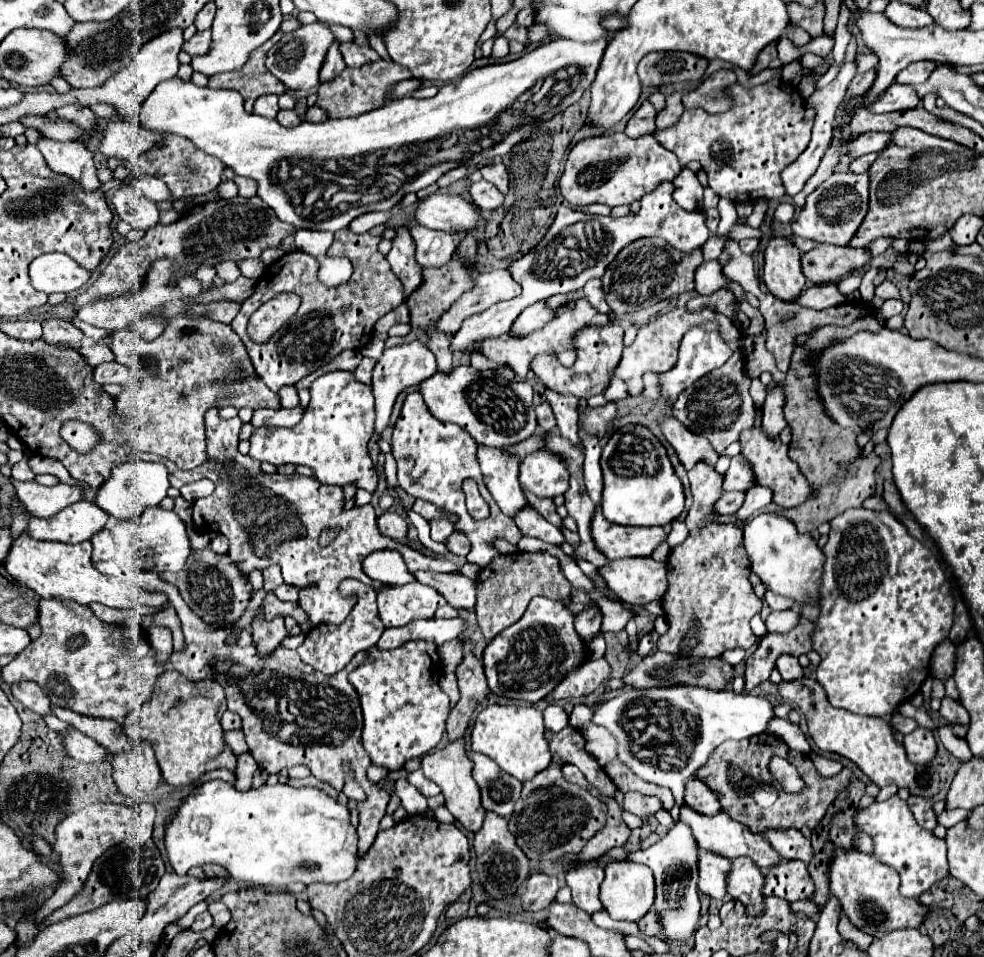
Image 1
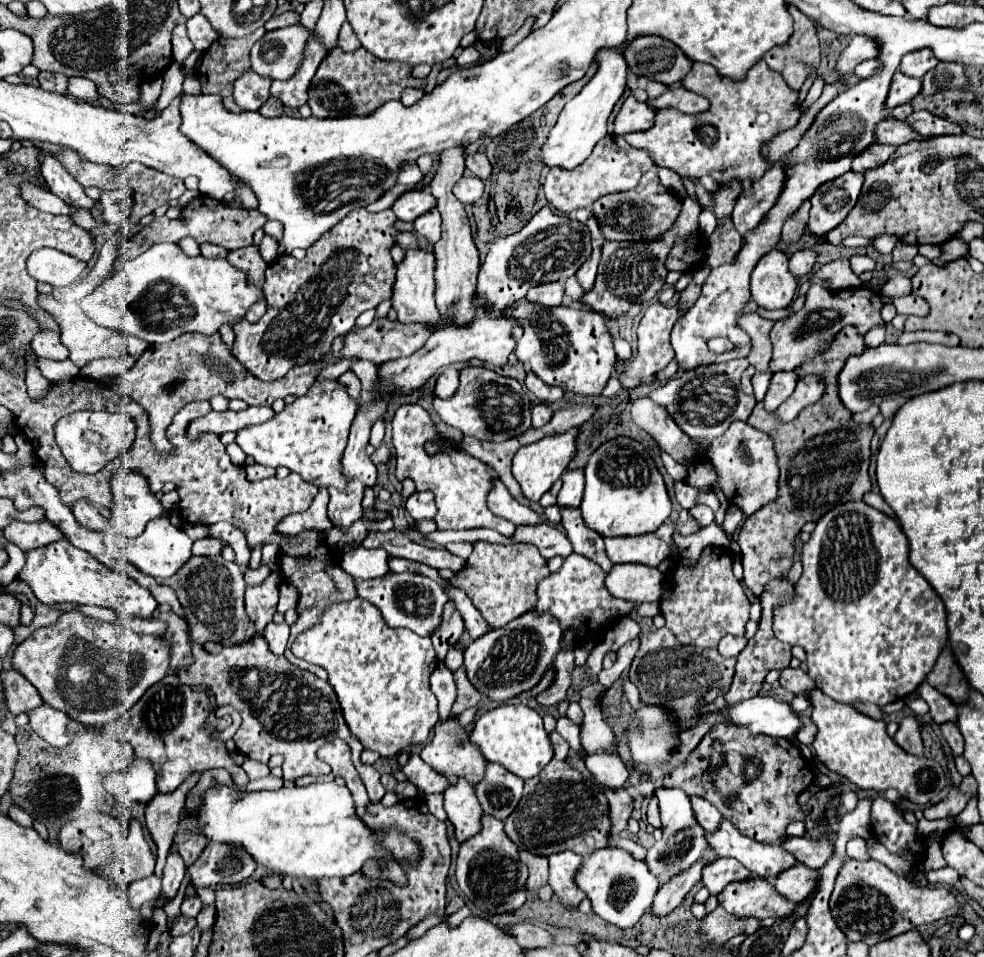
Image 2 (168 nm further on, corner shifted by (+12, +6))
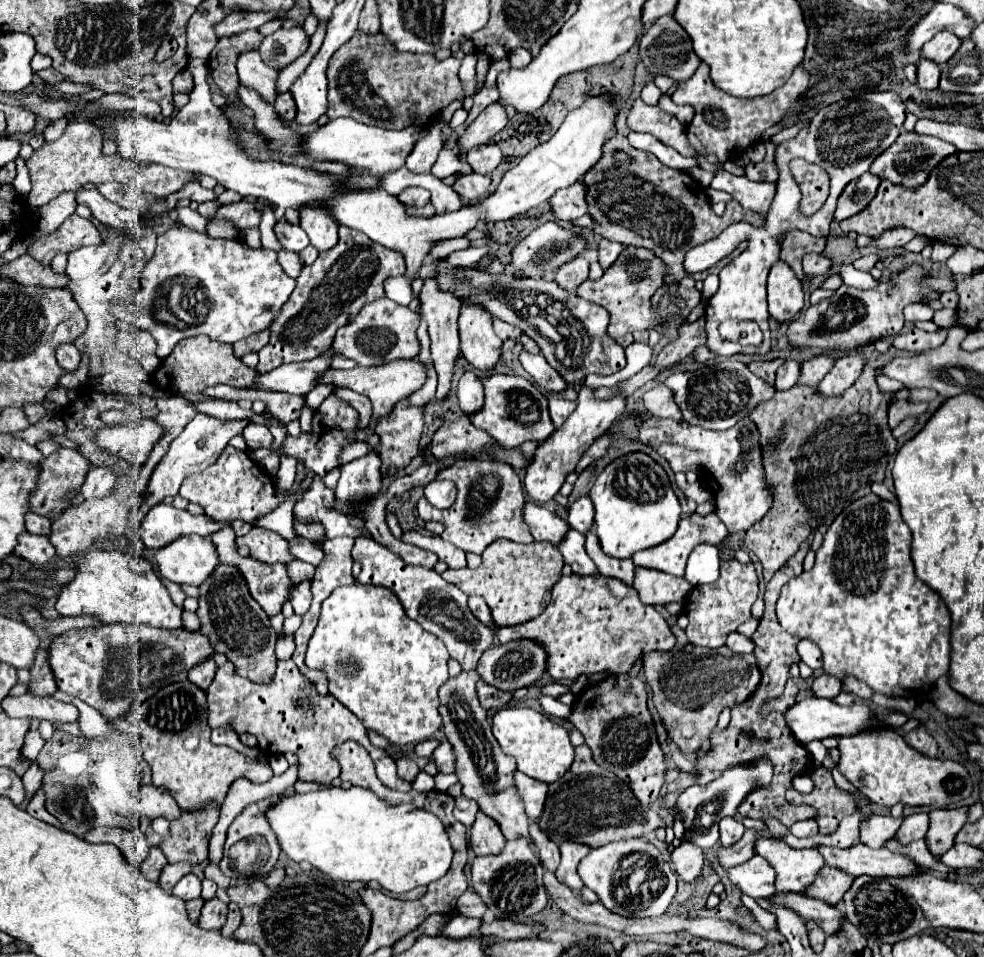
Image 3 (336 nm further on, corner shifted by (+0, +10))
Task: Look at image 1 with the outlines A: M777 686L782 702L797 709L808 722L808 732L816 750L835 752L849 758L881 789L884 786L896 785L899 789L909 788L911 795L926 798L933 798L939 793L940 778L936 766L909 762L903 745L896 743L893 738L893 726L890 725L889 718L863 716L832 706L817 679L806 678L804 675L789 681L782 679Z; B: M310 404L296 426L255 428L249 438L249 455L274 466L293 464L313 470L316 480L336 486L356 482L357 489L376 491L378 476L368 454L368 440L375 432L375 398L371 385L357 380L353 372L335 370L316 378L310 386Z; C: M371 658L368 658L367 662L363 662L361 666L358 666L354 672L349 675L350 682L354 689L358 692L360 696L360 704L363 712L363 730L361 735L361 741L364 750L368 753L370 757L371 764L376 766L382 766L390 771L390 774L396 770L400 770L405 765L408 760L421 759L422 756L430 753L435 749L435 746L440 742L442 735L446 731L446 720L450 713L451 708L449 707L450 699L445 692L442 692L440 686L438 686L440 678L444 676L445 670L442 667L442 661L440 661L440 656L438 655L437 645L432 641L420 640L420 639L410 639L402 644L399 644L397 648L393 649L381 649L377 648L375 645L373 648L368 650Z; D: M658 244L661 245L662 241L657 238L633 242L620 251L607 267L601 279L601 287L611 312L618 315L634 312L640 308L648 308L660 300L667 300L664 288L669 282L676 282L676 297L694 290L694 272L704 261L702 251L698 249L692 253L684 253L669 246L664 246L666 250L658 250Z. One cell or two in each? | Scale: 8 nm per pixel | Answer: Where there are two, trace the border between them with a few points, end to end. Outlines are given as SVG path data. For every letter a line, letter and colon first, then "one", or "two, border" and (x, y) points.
A: one
B: one
C: one
D: one

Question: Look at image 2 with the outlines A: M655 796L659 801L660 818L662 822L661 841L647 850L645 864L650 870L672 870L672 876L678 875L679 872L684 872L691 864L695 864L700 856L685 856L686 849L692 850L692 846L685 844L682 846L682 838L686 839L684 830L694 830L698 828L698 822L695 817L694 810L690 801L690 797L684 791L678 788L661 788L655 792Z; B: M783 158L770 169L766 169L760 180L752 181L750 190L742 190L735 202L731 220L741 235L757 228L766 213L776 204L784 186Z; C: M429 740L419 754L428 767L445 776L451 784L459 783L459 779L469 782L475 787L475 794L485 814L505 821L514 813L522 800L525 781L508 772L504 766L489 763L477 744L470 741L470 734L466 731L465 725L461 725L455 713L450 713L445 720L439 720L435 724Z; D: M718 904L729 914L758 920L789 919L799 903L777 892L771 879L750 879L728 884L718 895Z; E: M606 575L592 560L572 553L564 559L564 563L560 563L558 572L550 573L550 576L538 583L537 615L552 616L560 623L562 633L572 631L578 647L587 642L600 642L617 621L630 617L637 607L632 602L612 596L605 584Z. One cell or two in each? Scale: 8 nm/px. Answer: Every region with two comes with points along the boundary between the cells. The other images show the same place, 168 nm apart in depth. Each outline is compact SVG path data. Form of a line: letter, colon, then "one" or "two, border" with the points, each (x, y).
A: one
B: one
C: two, border (489, 763), (485, 768), (483, 777), (475, 787)
D: one
E: one

